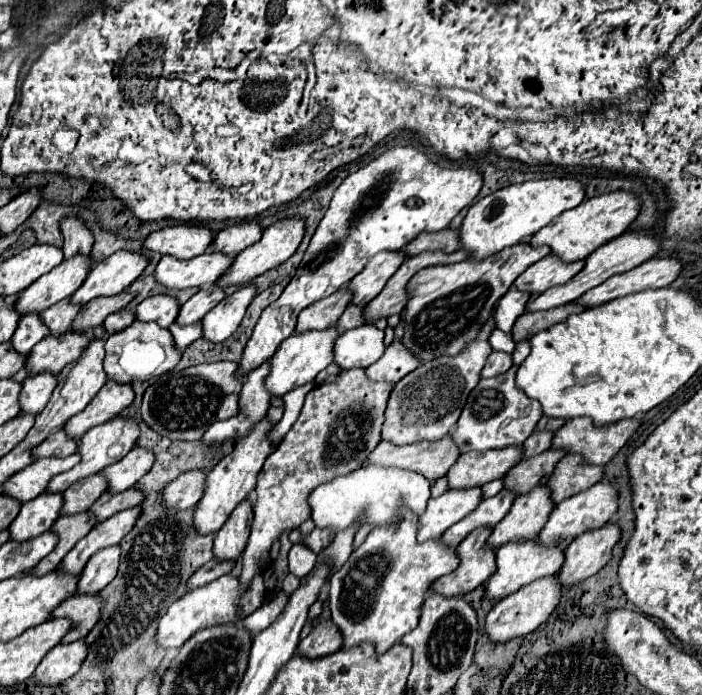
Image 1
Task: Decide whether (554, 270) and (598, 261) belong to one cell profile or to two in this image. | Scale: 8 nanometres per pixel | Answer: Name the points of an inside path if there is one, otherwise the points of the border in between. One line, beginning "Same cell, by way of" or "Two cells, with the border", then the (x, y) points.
Two cells, with the border (538, 295), (573, 279), (584, 268), (585, 260)

